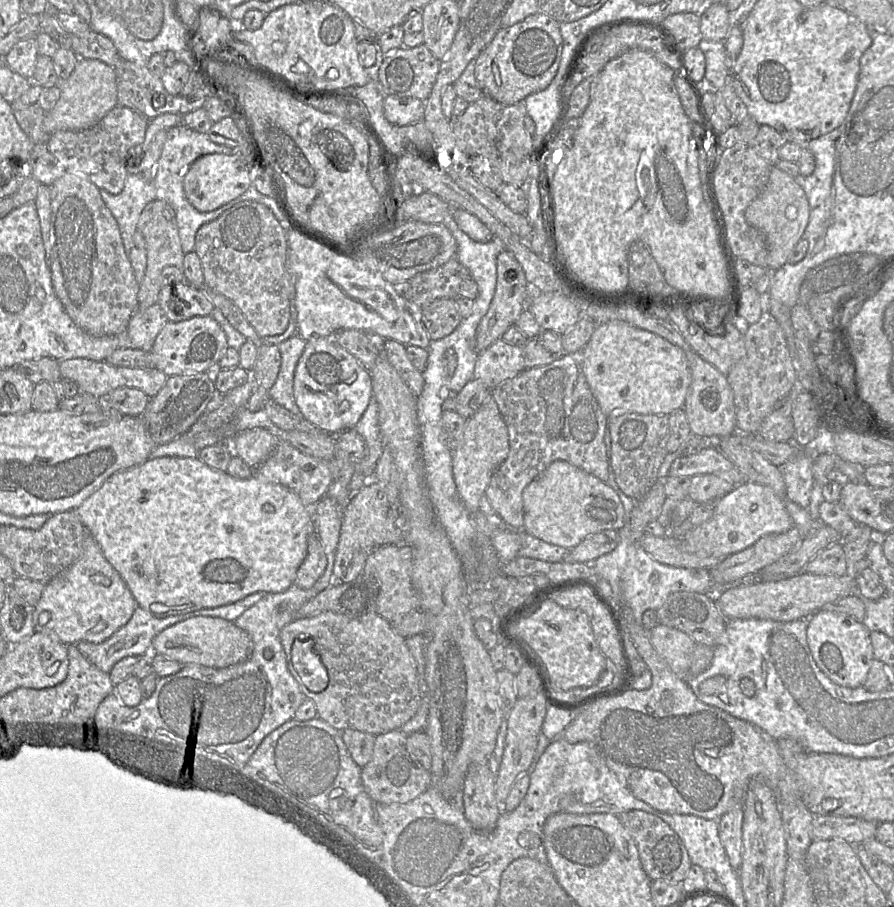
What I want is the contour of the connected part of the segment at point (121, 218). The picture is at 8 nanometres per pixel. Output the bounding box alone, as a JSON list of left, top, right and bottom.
[100,172,164,256]

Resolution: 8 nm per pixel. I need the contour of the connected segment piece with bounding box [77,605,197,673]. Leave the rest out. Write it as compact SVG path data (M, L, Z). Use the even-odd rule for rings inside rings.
M137 605L130 620L109 638L101 643L80 641L77 643L77 648L96 667L104 672L110 673L112 667L124 657L138 656L148 659L152 640L158 633L171 625L195 616L197 615L178 614L178 616L172 618L169 618L169 616L161 618L152 615L149 611Z

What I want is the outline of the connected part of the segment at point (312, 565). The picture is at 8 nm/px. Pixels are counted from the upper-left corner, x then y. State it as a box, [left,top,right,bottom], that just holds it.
[294,525,327,589]

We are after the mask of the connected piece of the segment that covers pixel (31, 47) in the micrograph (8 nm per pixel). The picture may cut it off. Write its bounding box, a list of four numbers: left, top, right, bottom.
[3,37,38,81]

